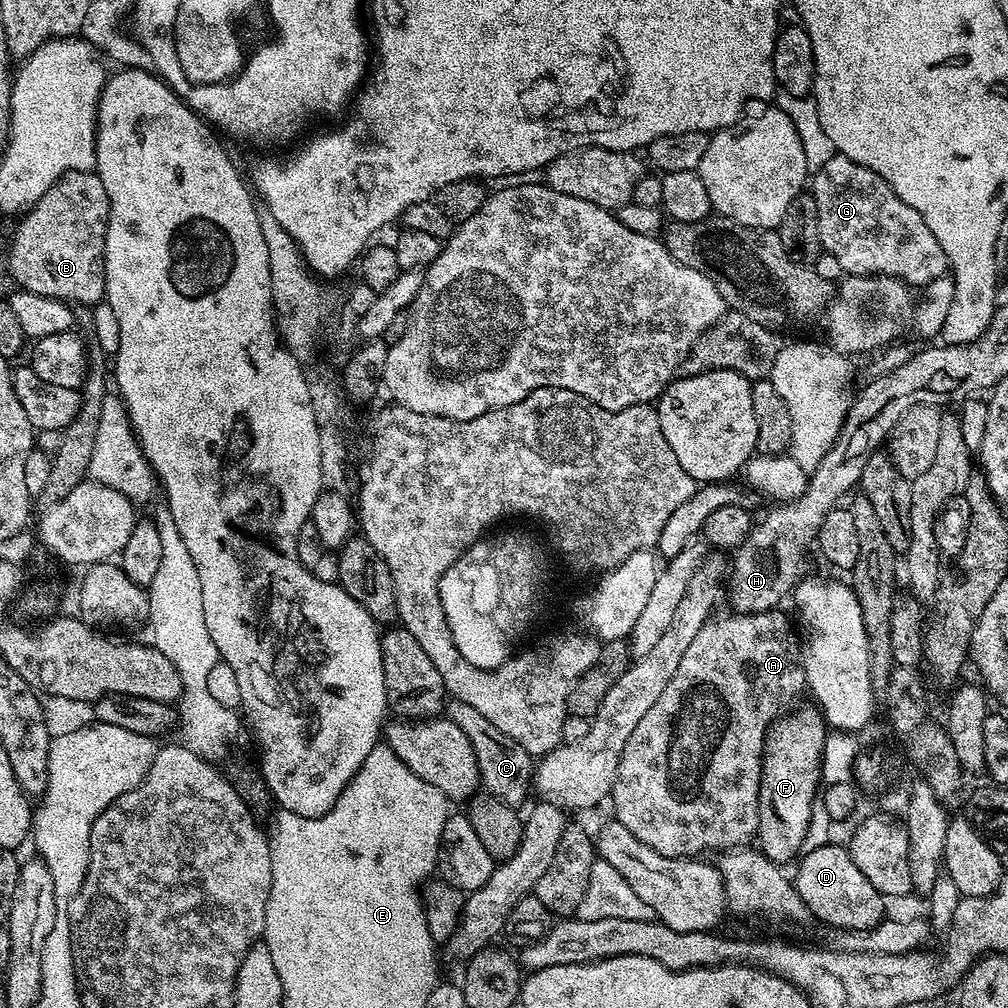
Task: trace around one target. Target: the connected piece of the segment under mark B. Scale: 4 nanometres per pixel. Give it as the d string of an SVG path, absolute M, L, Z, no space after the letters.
M95 171L67 172L54 182L46 194L15 221L12 245L8 248L8 272L17 280L19 287L36 295L67 301L72 306L95 306L105 299L104 295L104 247L108 225L108 199L106 186Z

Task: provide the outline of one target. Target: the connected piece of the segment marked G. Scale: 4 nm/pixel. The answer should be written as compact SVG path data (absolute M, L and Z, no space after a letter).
M837 154L826 166L815 169L810 191L818 206L823 251L838 258L845 274L893 276L909 286L923 286L949 271L946 254L938 246L938 238L930 234L930 226L922 222L922 214L914 206L906 206L874 170Z

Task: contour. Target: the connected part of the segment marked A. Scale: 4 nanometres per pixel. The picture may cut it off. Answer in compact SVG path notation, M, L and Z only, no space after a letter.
M728 610L728 611L725 611L725 612L726 612L726 614L725 614L725 616L720 616L720 615L721 615L721 614L716 614L716 615L713 615L713 617L712 617L712 619L711 619L711 620L707 620L707 621L706 621L706 622L705 622L705 624L704 624L704 625L703 625L703 626L702 626L702 630L698 630L698 635L697 635L697 636L696 636L696 637L695 637L695 638L694 638L694 642L690 642L690 646L689 646L689 648L687 648L687 649L686 649L686 655L685 655L685 656L684 656L684 657L682 657L682 662L678 662L678 670L674 670L674 678L670 678L670 682L666 682L666 690L662 690L662 694L661 694L661 695L660 695L660 697L658 697L658 702L654 702L654 706L650 706L650 711L649 711L649 712L647 712L647 714L646 714L646 715L644 715L644 717L642 717L642 722L638 722L638 726L637 726L637 727L636 727L636 728L635 728L635 730L634 730L634 734L630 734L630 740L629 740L629 741L628 741L628 742L626 742L626 748L625 748L625 750L623 750L623 752L622 752L622 756L621 756L621 760L620 760L620 761L619 761L619 762L618 762L618 768L617 768L617 776L616 776L616 777L615 777L615 778L614 778L614 780L613 780L613 784L612 784L612 790L611 790L611 795L610 795L610 803L611 803L611 802L612 802L612 808L613 808L613 810L614 810L614 811L616 811L616 812L613 812L613 813L614 813L614 818L615 818L615 820L616 820L616 821L617 821L617 822L619 822L619 824L621 824L621 825L622 825L622 826L626 826L626 830L630 830L630 834L634 834L634 838L638 838L638 842L642 842L642 843L643 843L643 844L645 844L645 845L646 845L646 846L650 846L650 850L654 850L654 851L655 851L655 852L657 852L657 853L658 853L658 854L662 854L662 855L663 855L663 856L675 856L675 857L677 857L677 858L696 858L696 857L699 857L699 856L700 856L700 855L701 855L701 854L704 854L704 853L700 853L700 852L714 852L714 853L713 853L713 854L720 854L720 853L723 853L723 852L724 852L724 851L725 851L725 850L731 850L731 849L737 849L737 848L743 848L743 847L745 847L745 846L748 846L748 845L751 845L751 844L752 844L752 843L753 843L753 841L755 841L755 840L756 840L756 839L757 839L757 834L756 834L756 831L757 831L757 830L758 830L758 802L759 802L759 801L760 801L760 775L761 775L761 774L762 774L762 761L763 761L763 759L764 759L764 740L765 740L765 739L767 739L767 737L768 737L768 730L769 730L769 728L771 728L771 727L772 727L772 721L773 721L773 720L779 720L779 719L780 719L780 717L781 717L781 716L783 716L783 715L785 715L785 713L787 713L787 712L788 712L788 711L789 711L789 709L791 709L791 708L792 708L792 707L793 707L793 705L795 705L795 704L796 704L796 703L797 703L797 701L796 701L796 702L795 702L795 700L796 700L796 699L798 699L798 698L799 698L799 696L800 696L800 695L802 695L802 694L803 694L803 695L805 695L805 692L806 692L806 685L805 685L805 682L804 682L804 666L803 666L803 663L802 663L802 644L801 644L801 641L800 641L800 640L799 640L799 639L798 639L798 632L797 632L797 629L796 629L796 628L795 628L795 627L794 627L794 624L793 624L793 628L794 628L794 629L792 629L792 624L791 624L791 622L790 622L790 621L788 621L788 620L787 620L787 618L786 618L786 617L784 617L784 616L783 616L783 614L782 614L782 613L783 613L783 611L780 611L780 610L773 610L773 611L771 611L771 612L745 612L745 613L742 613L742 612L733 612L733 611L731 611L731 610Z

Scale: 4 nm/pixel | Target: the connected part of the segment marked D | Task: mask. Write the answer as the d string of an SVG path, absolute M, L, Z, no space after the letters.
M829 842L818 846L817 849L805 852L799 857L796 866L796 876L794 872L796 889L802 898L802 902L806 902L809 913L815 919L817 916L818 919L825 920L828 924L833 924L833 929L850 932L873 928L878 926L881 920L885 919L885 897L881 896L878 890L874 890L874 886L870 886L870 878L866 878L866 874L862 874L862 870L858 870L858 866L854 866L854 858L850 858L848 849L843 843L835 844L835 842Z

